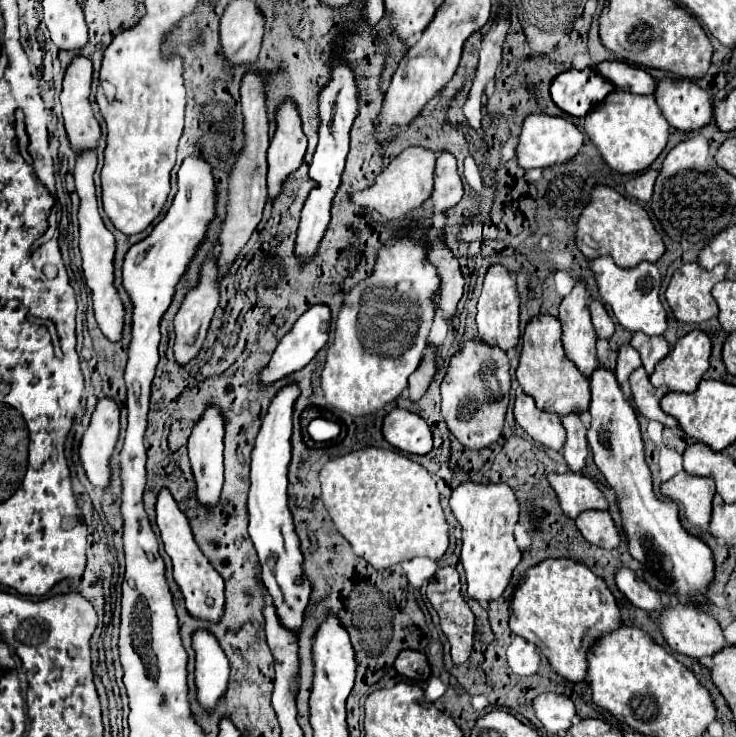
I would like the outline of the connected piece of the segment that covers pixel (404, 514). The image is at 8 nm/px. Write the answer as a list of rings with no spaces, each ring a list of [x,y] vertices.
[[[362,448],[328,460],[320,482],[322,502],[336,530],[374,568],[388,568],[416,556],[438,562],[448,550],[448,524],[436,482],[410,458],[392,450]]]

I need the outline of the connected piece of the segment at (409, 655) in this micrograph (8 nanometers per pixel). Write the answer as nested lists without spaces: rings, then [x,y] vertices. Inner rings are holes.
[[[402,650],[396,658],[396,670],[416,682],[424,682],[430,678],[430,666],[424,652],[418,650]]]

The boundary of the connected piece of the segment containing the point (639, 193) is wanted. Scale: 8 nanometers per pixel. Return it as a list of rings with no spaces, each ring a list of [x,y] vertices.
[[[652,168],[646,170],[646,172],[642,172],[642,174],[638,174],[638,176],[634,176],[626,184],[626,192],[630,196],[634,196],[636,200],[640,200],[640,202],[648,202],[650,196],[652,196],[652,188],[654,188],[656,176],[658,176],[658,172],[652,170]]]

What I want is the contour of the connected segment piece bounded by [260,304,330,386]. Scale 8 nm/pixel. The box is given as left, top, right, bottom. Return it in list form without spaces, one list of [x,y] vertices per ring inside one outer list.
[[[322,304],[312,306],[306,314],[302,314],[298,318],[294,328],[280,340],[280,344],[274,350],[270,362],[260,372],[260,384],[262,386],[272,386],[274,382],[302,370],[316,356],[316,352],[328,342],[328,332],[330,332],[330,310],[328,310],[328,306],[322,306]]]

